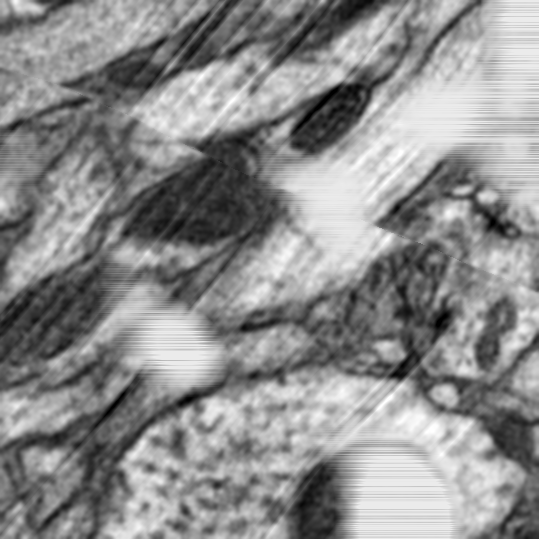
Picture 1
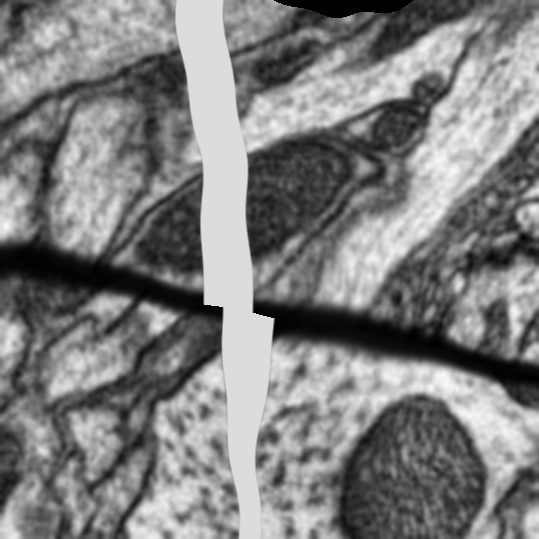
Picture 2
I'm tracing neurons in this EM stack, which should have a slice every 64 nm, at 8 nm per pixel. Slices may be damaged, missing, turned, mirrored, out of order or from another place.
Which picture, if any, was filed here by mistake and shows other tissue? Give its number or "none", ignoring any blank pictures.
none

